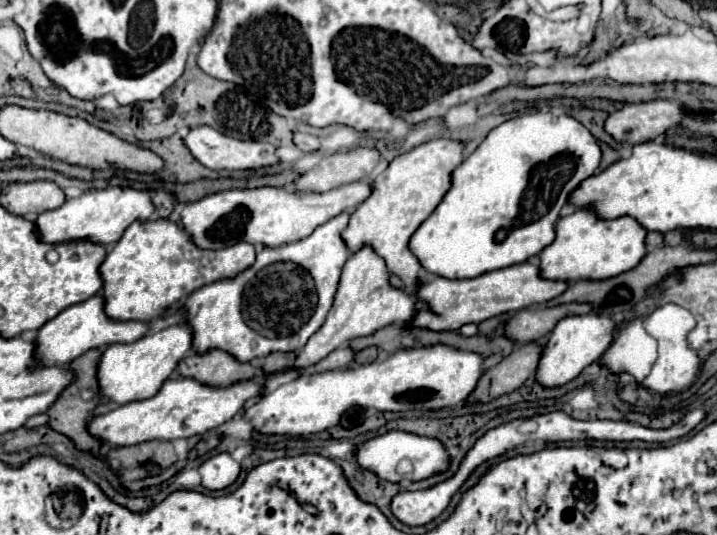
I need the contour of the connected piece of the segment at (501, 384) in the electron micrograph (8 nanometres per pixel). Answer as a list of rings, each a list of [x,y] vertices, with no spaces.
[[[525,343],[513,349],[509,357],[505,357],[495,367],[489,367],[479,385],[473,389],[471,397],[467,399],[469,405],[473,403],[489,403],[505,393],[519,389],[527,377],[537,371],[537,363],[541,357],[541,347],[535,343]]]

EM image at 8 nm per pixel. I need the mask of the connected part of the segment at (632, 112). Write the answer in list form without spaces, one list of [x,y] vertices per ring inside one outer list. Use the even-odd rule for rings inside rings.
[[[667,99],[625,105],[605,121],[605,131],[619,143],[639,145],[657,139],[681,121],[681,107]]]

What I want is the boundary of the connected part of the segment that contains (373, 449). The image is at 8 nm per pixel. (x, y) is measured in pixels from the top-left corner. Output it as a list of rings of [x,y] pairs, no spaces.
[[[389,431],[385,435],[379,435],[375,439],[369,439],[359,451],[357,451],[357,461],[365,469],[371,469],[385,481],[423,481],[431,475],[443,473],[449,469],[449,453],[441,441],[429,439],[429,437],[419,437],[413,433],[403,433],[403,431]]]

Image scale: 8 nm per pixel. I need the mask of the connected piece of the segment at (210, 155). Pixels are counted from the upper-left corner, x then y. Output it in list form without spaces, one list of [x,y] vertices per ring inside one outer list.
[[[195,127],[191,133],[185,137],[185,145],[191,149],[191,153],[209,169],[221,171],[245,171],[245,169],[259,169],[259,167],[269,167],[277,165],[279,157],[275,153],[275,145],[271,143],[261,143],[261,141],[239,141],[227,135],[221,135],[213,127]]]

